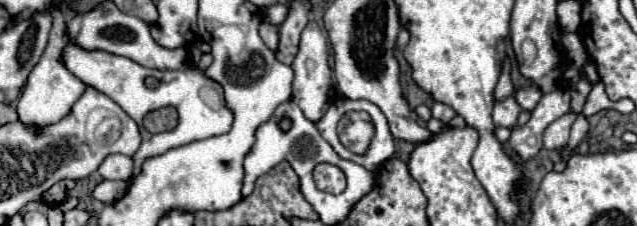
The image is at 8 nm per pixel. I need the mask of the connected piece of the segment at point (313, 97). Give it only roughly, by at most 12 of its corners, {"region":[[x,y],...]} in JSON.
{"region":[[316,22],[302,30],[292,100],[318,122],[328,110],[328,46]]}

